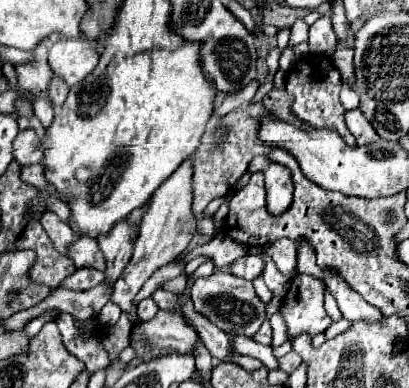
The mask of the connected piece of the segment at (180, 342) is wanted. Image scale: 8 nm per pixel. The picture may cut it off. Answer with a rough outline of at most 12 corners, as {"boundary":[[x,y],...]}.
{"boundary":[[180,308],[130,330],[132,346],[196,356],[202,342]]}

